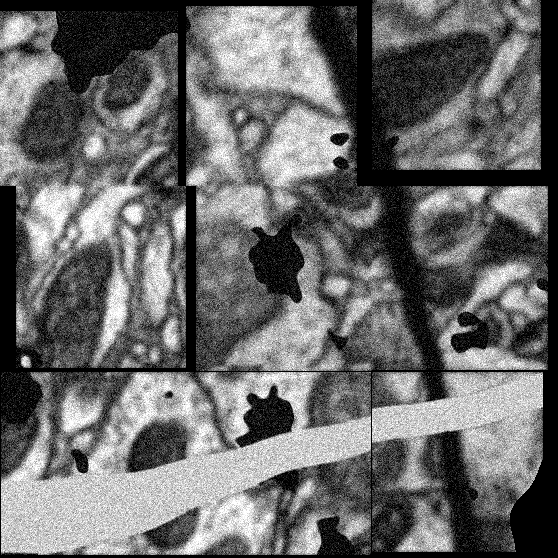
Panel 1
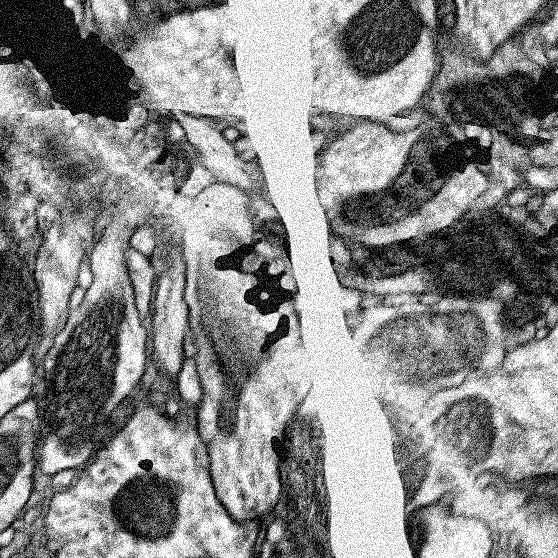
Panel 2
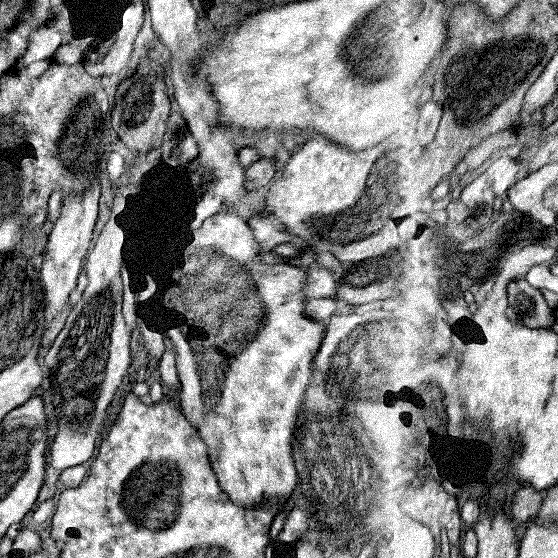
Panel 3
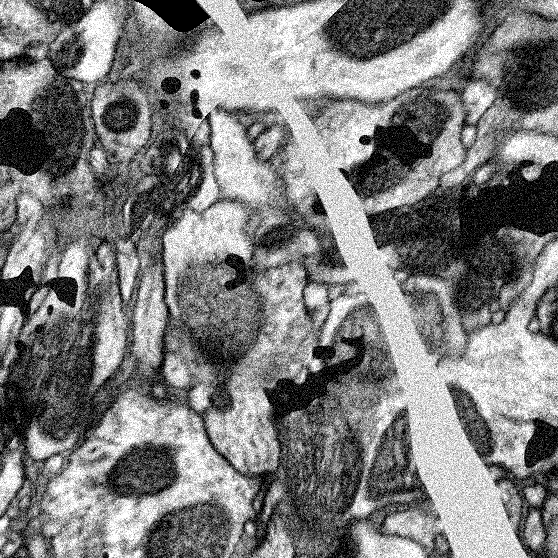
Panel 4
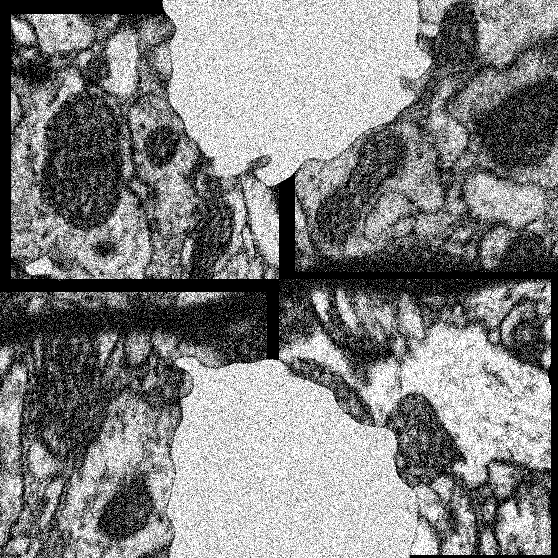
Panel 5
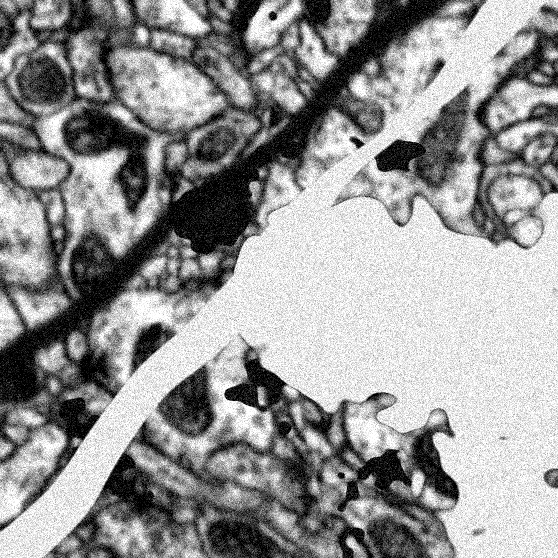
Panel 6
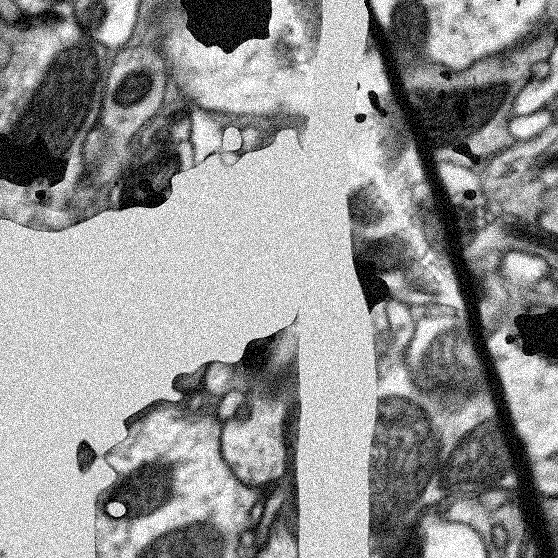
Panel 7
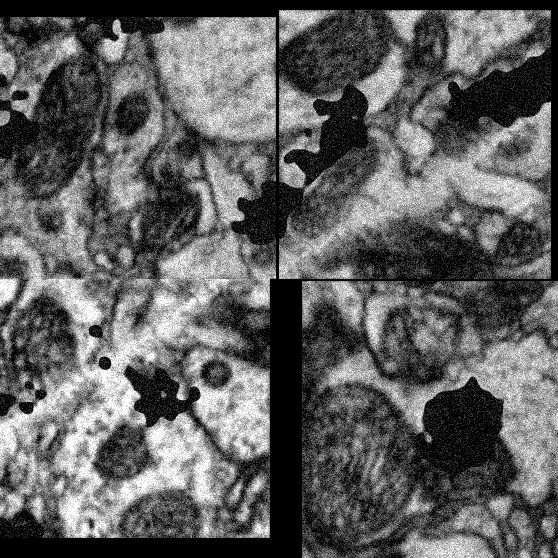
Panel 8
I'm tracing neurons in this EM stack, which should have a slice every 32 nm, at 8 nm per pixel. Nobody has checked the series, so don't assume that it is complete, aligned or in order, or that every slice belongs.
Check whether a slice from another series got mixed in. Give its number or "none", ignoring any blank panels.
6

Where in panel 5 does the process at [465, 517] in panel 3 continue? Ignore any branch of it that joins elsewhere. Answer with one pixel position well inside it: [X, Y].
[489, 506]

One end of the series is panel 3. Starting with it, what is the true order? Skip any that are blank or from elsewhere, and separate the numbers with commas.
3, 1, 2, 4, 7, 8, 5

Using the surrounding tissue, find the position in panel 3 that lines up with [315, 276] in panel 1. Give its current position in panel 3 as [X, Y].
[298, 299]

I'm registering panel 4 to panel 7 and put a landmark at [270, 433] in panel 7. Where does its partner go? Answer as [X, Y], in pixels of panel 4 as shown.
[259, 425]

